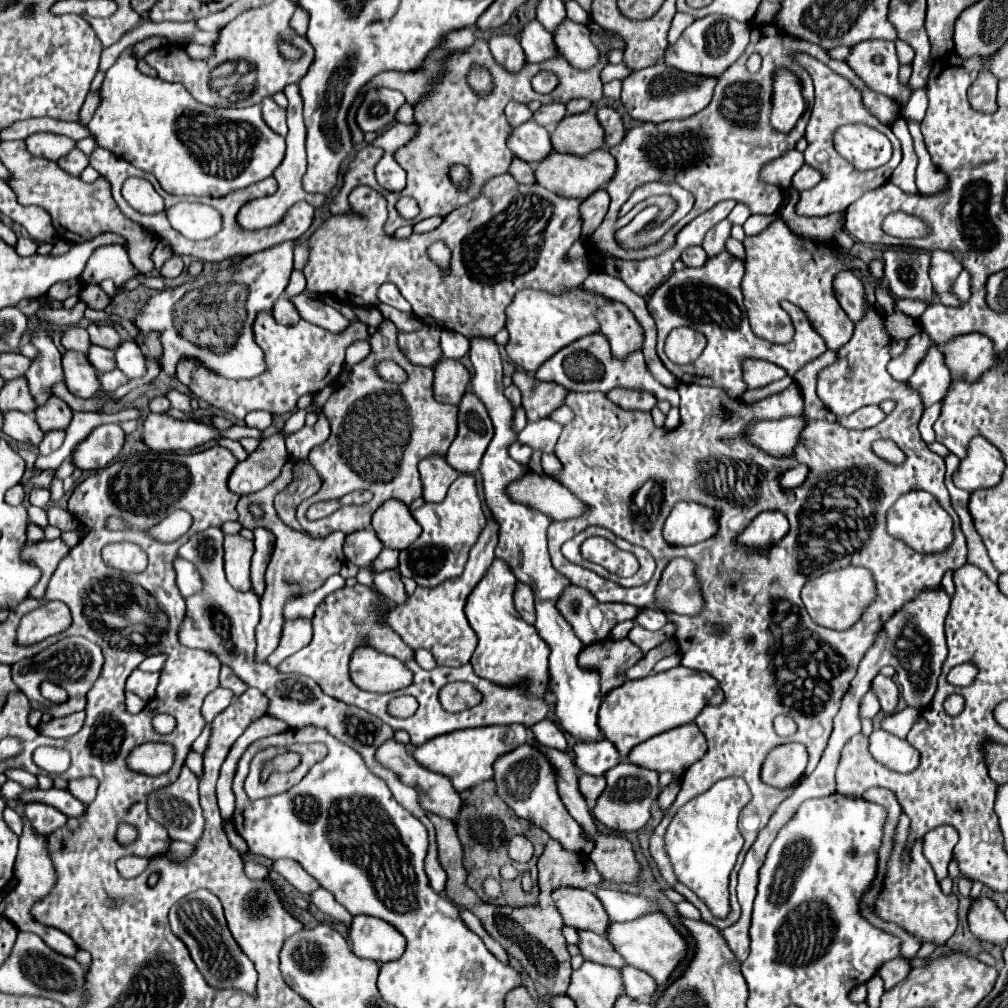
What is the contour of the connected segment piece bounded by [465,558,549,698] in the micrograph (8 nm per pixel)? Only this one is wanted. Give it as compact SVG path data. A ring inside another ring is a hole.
M495 558L487 574L469 594L465 614L479 638L471 664L477 676L483 676L501 686L513 686L519 684L523 678L531 678L537 682L537 688L529 688L529 694L545 698L549 646L537 636L537 630L531 624L517 616L517 610L513 608L513 588L517 588L517 582L519 580L509 568L509 564L505 560Z

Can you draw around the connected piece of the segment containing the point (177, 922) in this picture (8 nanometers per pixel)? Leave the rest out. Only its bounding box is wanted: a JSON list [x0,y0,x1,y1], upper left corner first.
[169,890,257,992]

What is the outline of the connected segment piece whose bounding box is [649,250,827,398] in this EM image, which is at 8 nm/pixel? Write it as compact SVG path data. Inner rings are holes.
M727 250L721 254L709 258L699 268L683 268L681 272L675 272L667 282L663 282L649 298L649 312L657 322L659 338L657 338L657 354L663 360L663 364L685 384L701 384L701 386L717 386L725 388L733 398L741 398L741 394L747 390L747 386L741 380L741 360L745 356L751 358L763 358L769 360L789 372L793 376L797 368L803 368L807 362L821 356L825 348L825 340L815 332L815 328L809 324L809 318L801 308L797 308L791 302L781 302L783 310L791 316L795 326L795 342L789 344L773 344L759 336L755 336L749 328L747 312L743 306L743 294L741 294L741 278L745 274L743 260L729 256ZM679 326L693 326L695 330L703 332L707 336L707 348L697 358L697 362L691 362L689 366L673 364L665 352L665 338L673 328Z

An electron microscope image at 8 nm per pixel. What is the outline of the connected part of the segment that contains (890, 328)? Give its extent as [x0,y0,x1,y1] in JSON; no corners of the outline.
[883,312,921,338]

